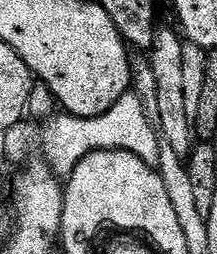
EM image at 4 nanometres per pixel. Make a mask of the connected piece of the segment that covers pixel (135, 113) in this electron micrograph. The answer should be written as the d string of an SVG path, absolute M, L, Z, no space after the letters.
M127 92L113 103L112 109L100 117L78 118L65 113L58 115L49 121L42 133L42 151L47 163L61 177L68 177L79 161L98 151L131 152L146 164L157 166L161 147L160 135L147 112L146 104L135 92Z

